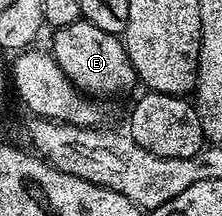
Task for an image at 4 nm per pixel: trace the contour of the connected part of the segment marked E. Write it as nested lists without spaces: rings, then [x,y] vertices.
[[[79,20],[63,29],[53,30],[52,56],[60,71],[79,93],[90,99],[114,97],[136,85],[134,68],[126,54],[126,46],[115,34],[100,31],[92,23]]]

